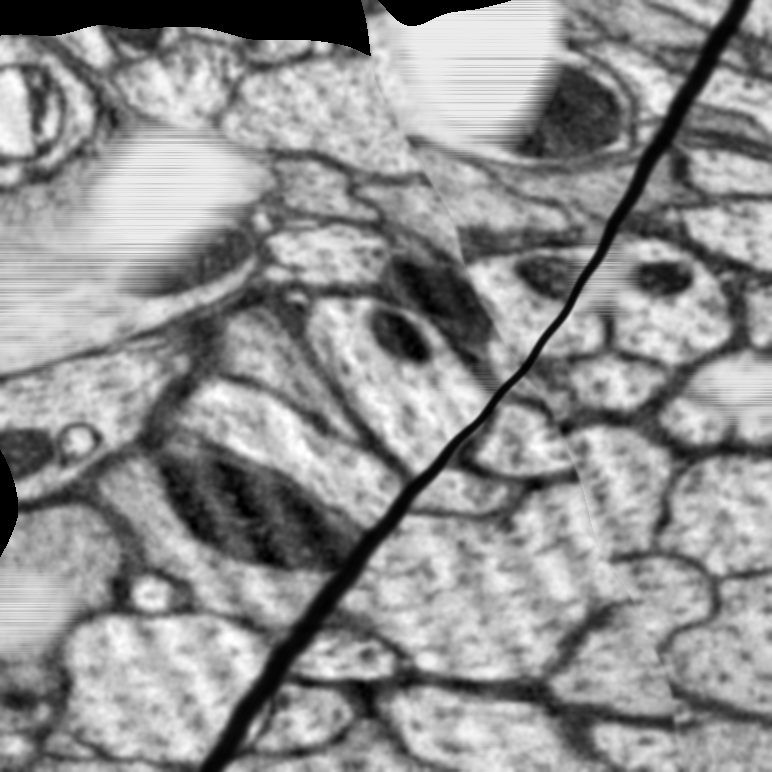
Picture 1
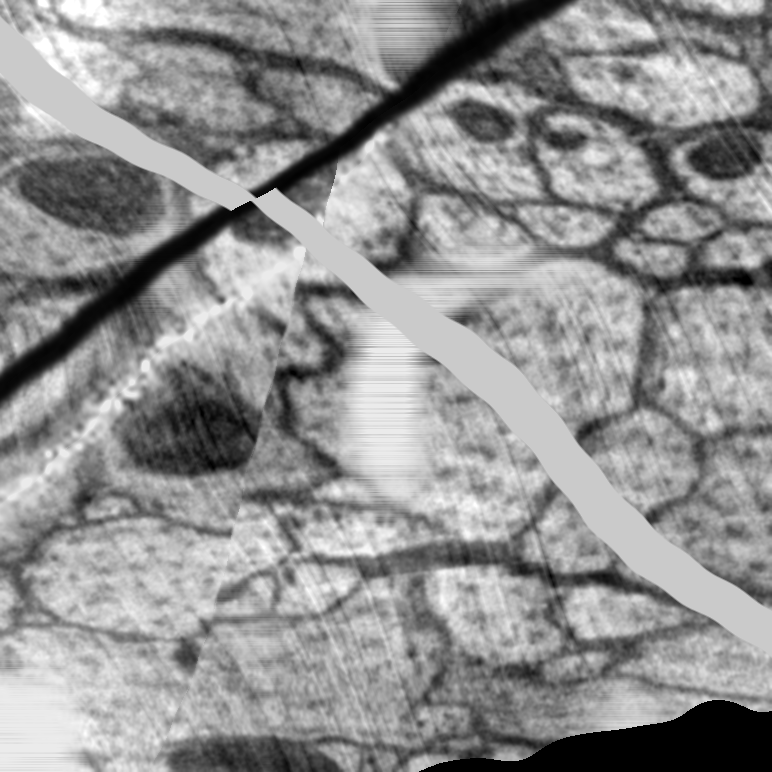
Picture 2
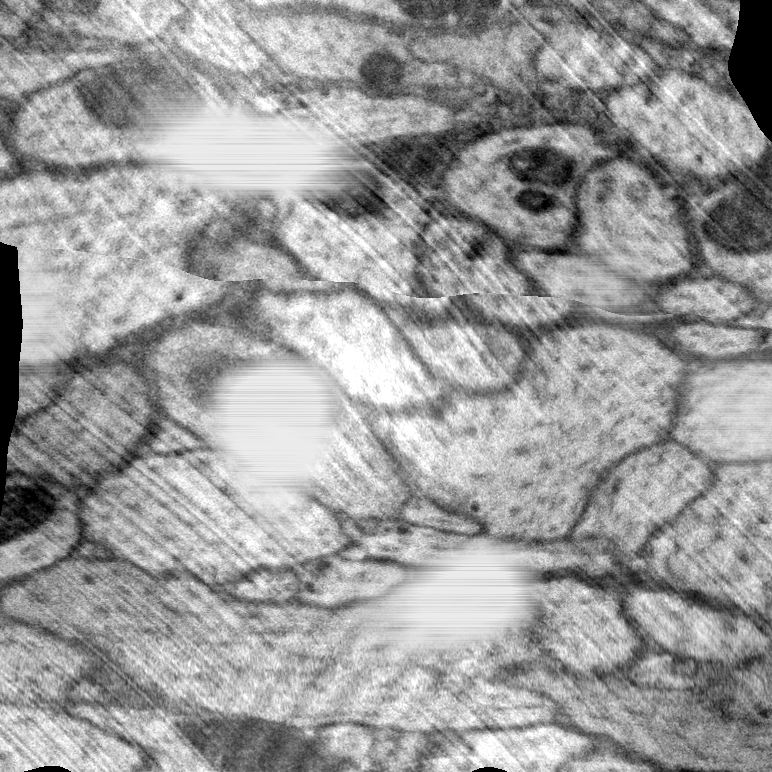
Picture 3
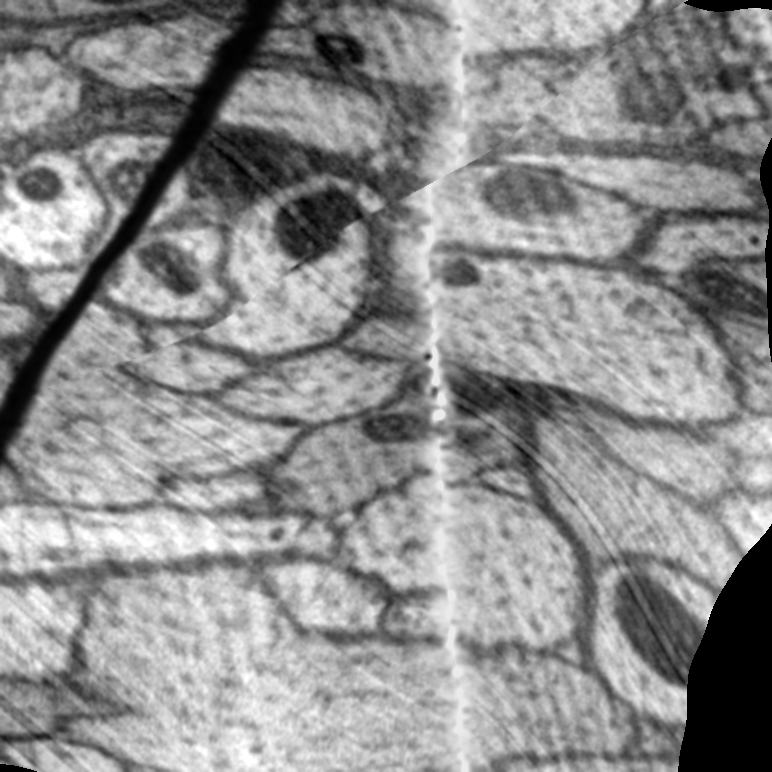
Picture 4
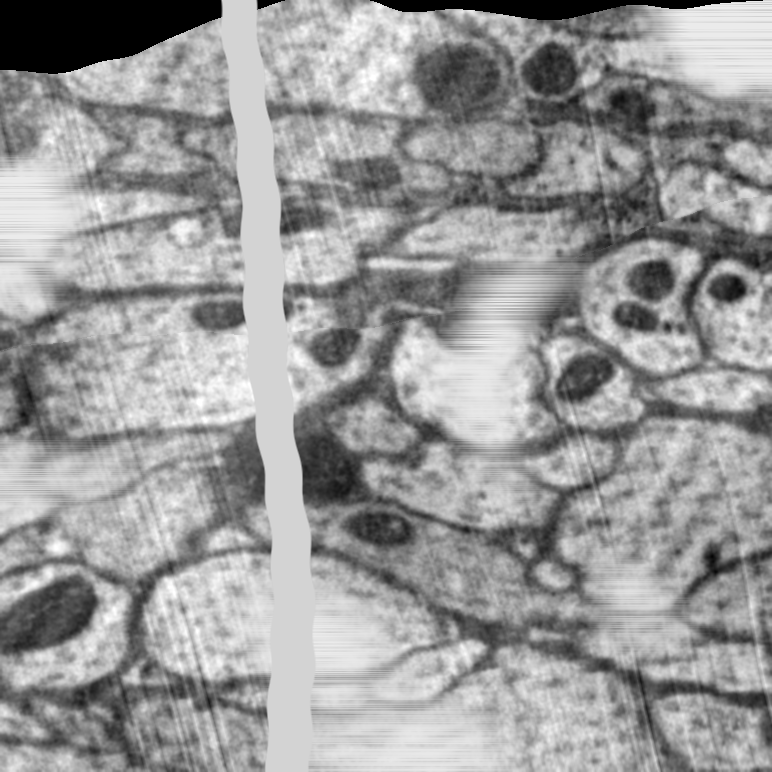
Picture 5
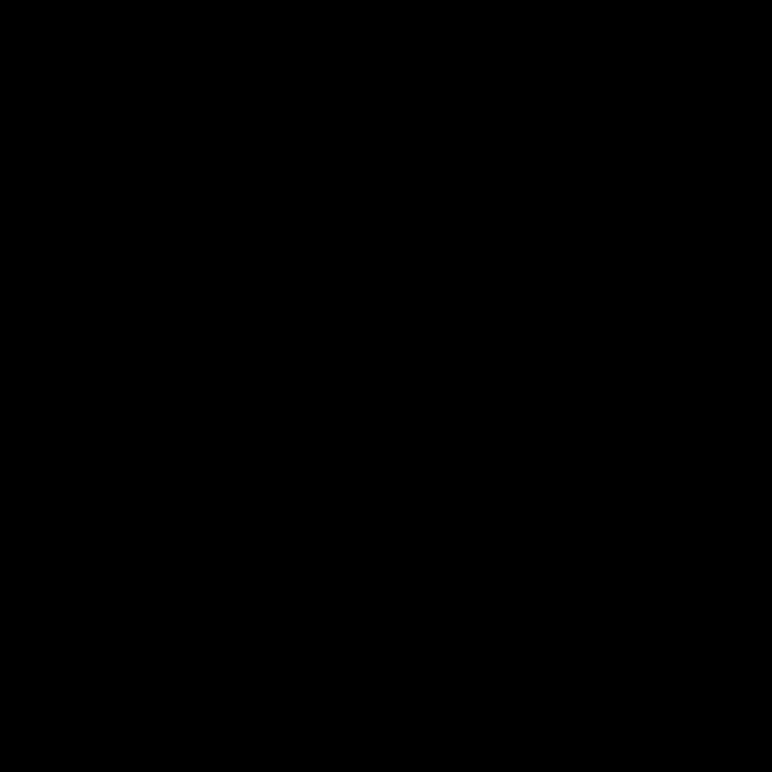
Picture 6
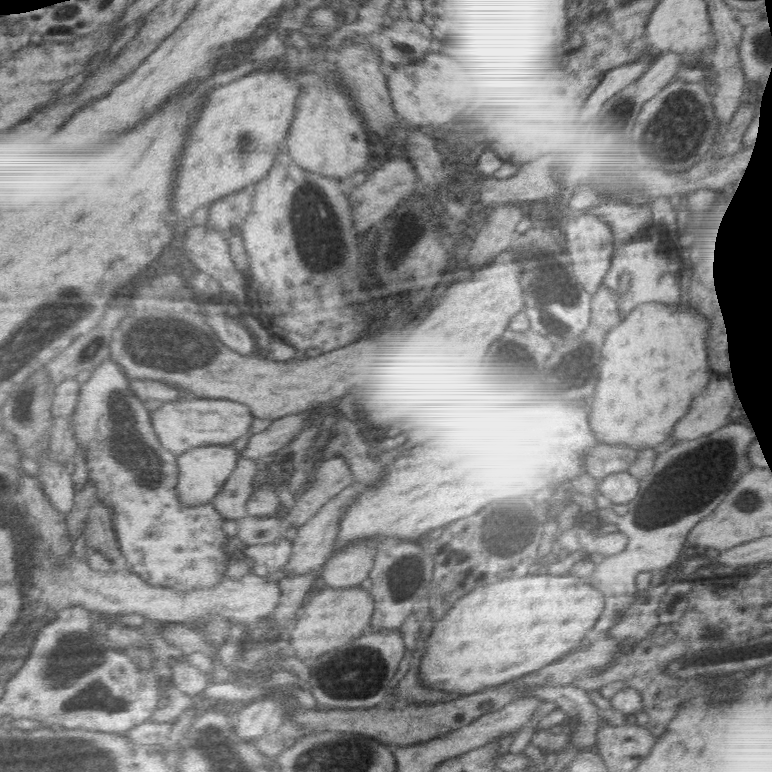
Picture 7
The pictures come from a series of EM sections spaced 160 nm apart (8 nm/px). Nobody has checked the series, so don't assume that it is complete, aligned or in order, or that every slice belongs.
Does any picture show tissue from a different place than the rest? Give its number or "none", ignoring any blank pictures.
7

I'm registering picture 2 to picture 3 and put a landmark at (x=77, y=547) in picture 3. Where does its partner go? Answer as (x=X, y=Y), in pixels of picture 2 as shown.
(x=51, y=615)

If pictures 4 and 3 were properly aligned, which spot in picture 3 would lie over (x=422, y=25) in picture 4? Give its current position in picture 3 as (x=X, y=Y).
(x=293, y=9)

